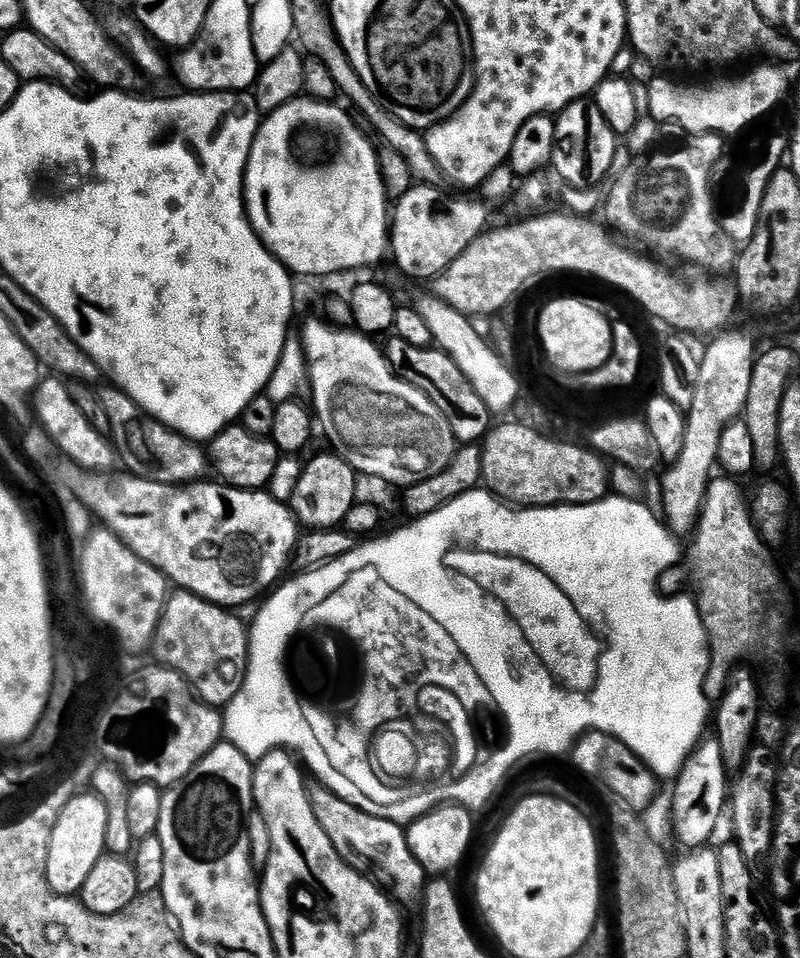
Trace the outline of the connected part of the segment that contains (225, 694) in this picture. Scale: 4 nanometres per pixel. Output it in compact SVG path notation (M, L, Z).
M183 590L169 595L164 606L155 647L160 647L160 656L164 659L161 661L180 672L205 704L226 706L238 694L248 676L250 628L236 616L239 615L235 611Z

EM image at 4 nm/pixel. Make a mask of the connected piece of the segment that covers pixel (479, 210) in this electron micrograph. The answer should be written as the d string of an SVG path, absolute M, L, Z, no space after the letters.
M430 182L414 184L395 203L390 222L390 254L412 278L435 279L485 231L488 210L476 198L448 194Z

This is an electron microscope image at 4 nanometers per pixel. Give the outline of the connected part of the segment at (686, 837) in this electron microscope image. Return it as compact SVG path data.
M704 738L696 745L688 756L688 760L681 769L679 776L674 780L676 789L672 792L672 824L676 827L677 836L686 846L702 846L709 840L710 836L716 832L716 827L720 824L720 815L725 815L726 805L730 800L730 776L727 776L726 765L722 758L720 744L714 738Z

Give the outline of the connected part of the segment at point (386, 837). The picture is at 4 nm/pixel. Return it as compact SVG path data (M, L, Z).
M313 787L310 795L314 814L322 830L326 830L326 838L330 838L334 850L338 850L338 854L347 864L357 870L363 869L363 864L377 864L381 874L392 883L391 891L404 900L412 900L415 896L417 899L423 893L426 887L426 873L418 858L414 858L403 827L399 828L394 821L387 820L384 817L387 815L377 814L368 808L359 808L338 798L326 787Z

